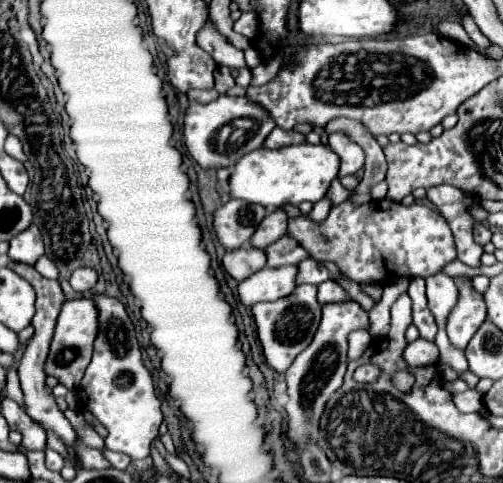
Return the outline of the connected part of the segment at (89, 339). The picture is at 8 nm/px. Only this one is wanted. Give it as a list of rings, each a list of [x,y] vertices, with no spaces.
[[[77,298],[77,300],[67,300],[61,308],[57,326],[55,326],[55,336],[51,342],[51,350],[45,362],[45,372],[47,376],[55,376],[63,386],[69,390],[75,390],[83,378],[85,368],[91,362],[93,354],[93,340],[97,336],[97,308],[93,300],[89,298]]]

